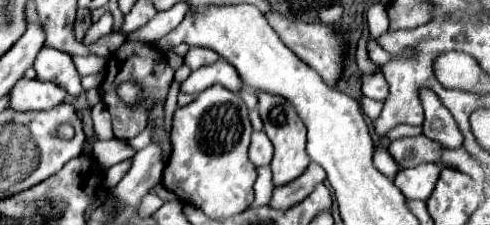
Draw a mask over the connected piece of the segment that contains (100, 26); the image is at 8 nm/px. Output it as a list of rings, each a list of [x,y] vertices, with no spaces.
[[[100,16],[100,20],[94,22],[94,24],[90,24],[90,28],[86,30],[86,34],[82,38],[82,44],[84,46],[94,44],[98,38],[110,34],[110,30],[112,30],[112,16]]]

